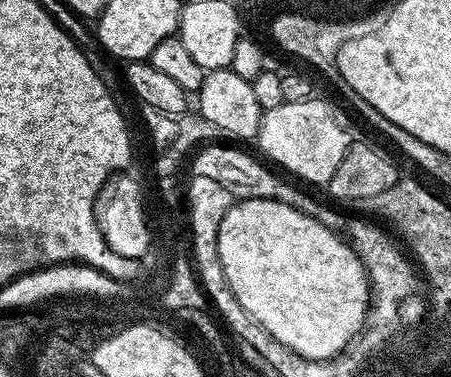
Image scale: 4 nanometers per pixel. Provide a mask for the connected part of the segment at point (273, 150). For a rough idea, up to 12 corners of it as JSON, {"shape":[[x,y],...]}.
{"shape":[[317,99],[261,118],[274,165],[325,186],[351,136]]}

